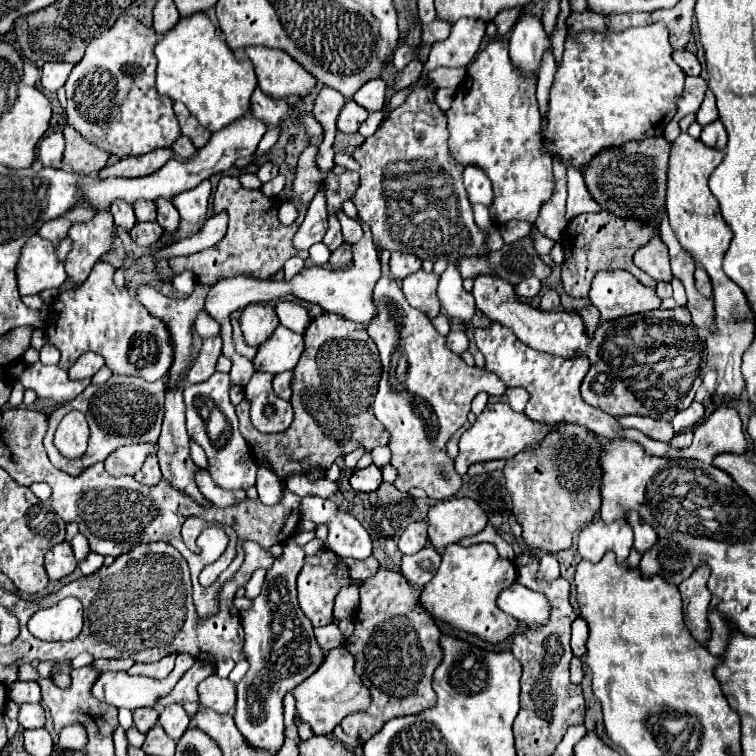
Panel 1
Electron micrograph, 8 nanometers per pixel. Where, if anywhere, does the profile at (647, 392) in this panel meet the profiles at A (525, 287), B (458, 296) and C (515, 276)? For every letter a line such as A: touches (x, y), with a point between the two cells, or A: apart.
A: touches (515, 292)
B: touches (474, 301)
C: touches (496, 276)

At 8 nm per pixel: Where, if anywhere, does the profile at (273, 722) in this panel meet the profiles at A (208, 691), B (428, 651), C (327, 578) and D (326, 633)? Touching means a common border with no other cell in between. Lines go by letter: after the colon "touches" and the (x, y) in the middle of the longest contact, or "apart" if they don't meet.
A: touches (236, 698)
B: apart
C: touches (297, 597)
D: touches (317, 641)

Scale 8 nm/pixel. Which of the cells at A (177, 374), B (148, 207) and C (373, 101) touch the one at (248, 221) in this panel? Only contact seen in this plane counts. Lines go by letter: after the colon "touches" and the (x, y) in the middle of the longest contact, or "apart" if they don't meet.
A: touches (204, 283)
B: apart
C: apart

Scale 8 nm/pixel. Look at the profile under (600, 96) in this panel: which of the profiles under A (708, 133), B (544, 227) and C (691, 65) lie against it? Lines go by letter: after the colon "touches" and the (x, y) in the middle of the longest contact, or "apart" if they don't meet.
A: apart
B: touches (560, 156)
C: touches (678, 64)

